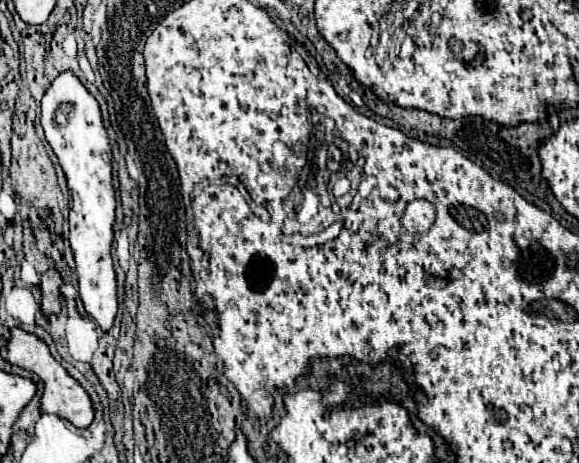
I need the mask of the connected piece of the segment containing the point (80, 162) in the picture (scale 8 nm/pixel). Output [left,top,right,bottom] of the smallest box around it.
[41,72,117,332]

